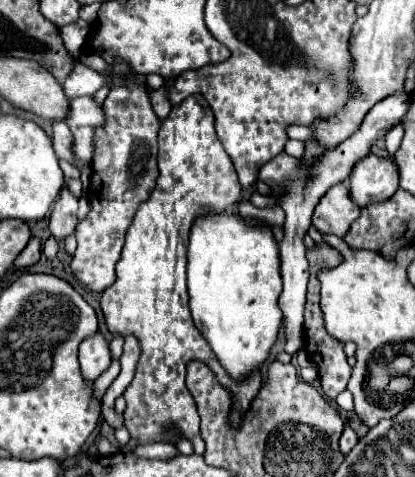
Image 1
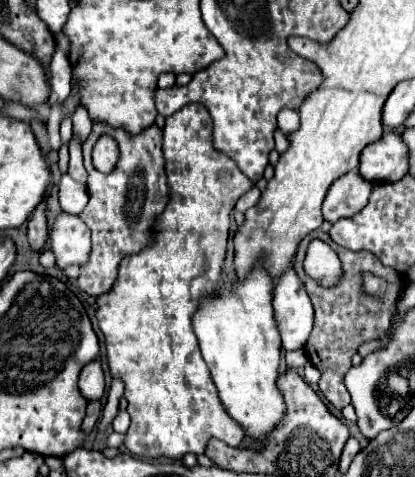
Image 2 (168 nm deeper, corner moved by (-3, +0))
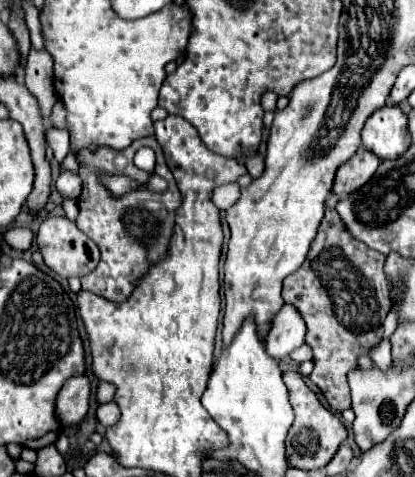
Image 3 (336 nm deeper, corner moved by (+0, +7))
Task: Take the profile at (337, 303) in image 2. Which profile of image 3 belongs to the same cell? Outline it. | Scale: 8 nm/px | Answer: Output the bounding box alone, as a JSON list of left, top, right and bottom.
[283,211,391,411]

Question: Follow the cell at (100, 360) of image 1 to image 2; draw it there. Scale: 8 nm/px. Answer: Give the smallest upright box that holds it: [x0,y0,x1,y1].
[78,360,104,402]

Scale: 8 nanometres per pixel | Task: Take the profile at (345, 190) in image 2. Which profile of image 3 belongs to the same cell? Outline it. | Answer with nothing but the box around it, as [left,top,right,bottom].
[331,149,379,195]

